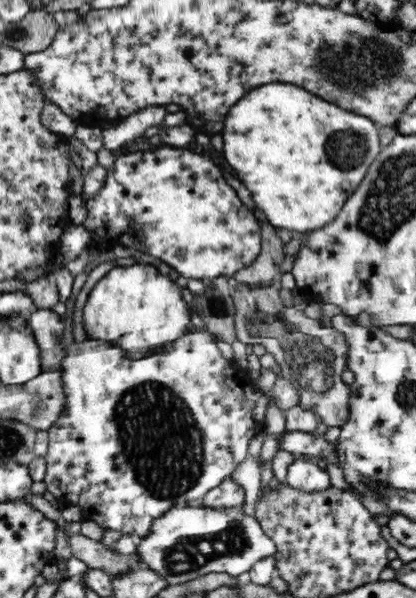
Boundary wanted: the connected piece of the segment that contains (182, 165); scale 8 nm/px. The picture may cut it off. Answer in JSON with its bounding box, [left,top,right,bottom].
[83,147,262,281]

